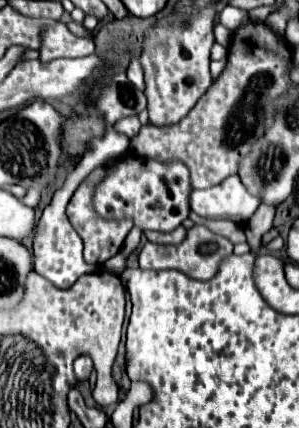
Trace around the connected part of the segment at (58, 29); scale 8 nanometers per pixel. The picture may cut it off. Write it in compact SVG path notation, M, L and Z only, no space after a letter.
M63 22L49 26L43 32L43 48L41 62L49 62L55 58L83 58L95 52L95 42L91 38L79 38L67 30Z

